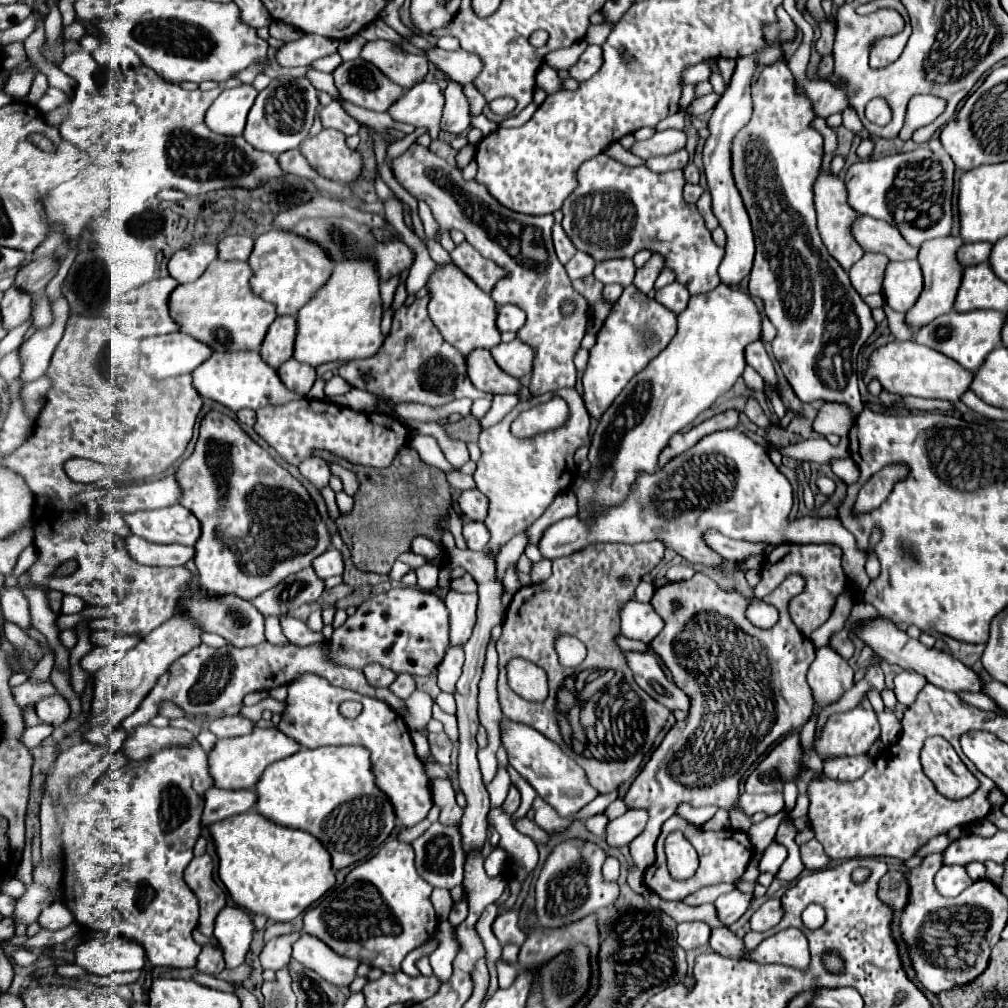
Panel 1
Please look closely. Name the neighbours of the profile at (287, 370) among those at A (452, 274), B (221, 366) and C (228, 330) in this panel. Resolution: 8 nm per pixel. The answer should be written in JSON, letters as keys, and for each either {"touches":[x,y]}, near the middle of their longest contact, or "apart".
{"A":"apart","B":{"touches":[286,386]},"C":"apart"}

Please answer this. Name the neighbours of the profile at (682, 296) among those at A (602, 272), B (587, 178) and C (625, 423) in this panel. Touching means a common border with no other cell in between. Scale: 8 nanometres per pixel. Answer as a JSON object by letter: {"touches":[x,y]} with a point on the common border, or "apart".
{"A":"apart","B":{"touches":[684,287]},"C":{"touches":[685,306]}}

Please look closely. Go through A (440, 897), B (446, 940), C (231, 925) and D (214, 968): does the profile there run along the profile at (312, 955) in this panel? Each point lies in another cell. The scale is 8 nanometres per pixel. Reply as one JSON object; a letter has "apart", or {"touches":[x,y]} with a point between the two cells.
{"A":"apart","B":"apart","C":"apart","D":"apart"}

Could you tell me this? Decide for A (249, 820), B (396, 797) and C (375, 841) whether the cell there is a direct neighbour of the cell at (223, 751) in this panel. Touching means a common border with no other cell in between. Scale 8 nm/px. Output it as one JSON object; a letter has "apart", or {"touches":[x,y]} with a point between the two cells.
{"A":"apart","B":{"touches":[288,736]},"C":{"touches":[273,763]}}

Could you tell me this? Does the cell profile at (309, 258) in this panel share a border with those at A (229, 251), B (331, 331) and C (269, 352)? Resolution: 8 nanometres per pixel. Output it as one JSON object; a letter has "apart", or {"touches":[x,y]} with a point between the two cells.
{"A":{"touches":[252,250]},"B":{"touches":[316,290]},"C":{"touches":[286,315]}}

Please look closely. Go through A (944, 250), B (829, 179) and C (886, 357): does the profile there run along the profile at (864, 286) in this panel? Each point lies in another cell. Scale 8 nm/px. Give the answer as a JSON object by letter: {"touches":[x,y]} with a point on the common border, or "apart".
{"A":"apart","B":{"touches":[857,261]},"C":"apart"}

